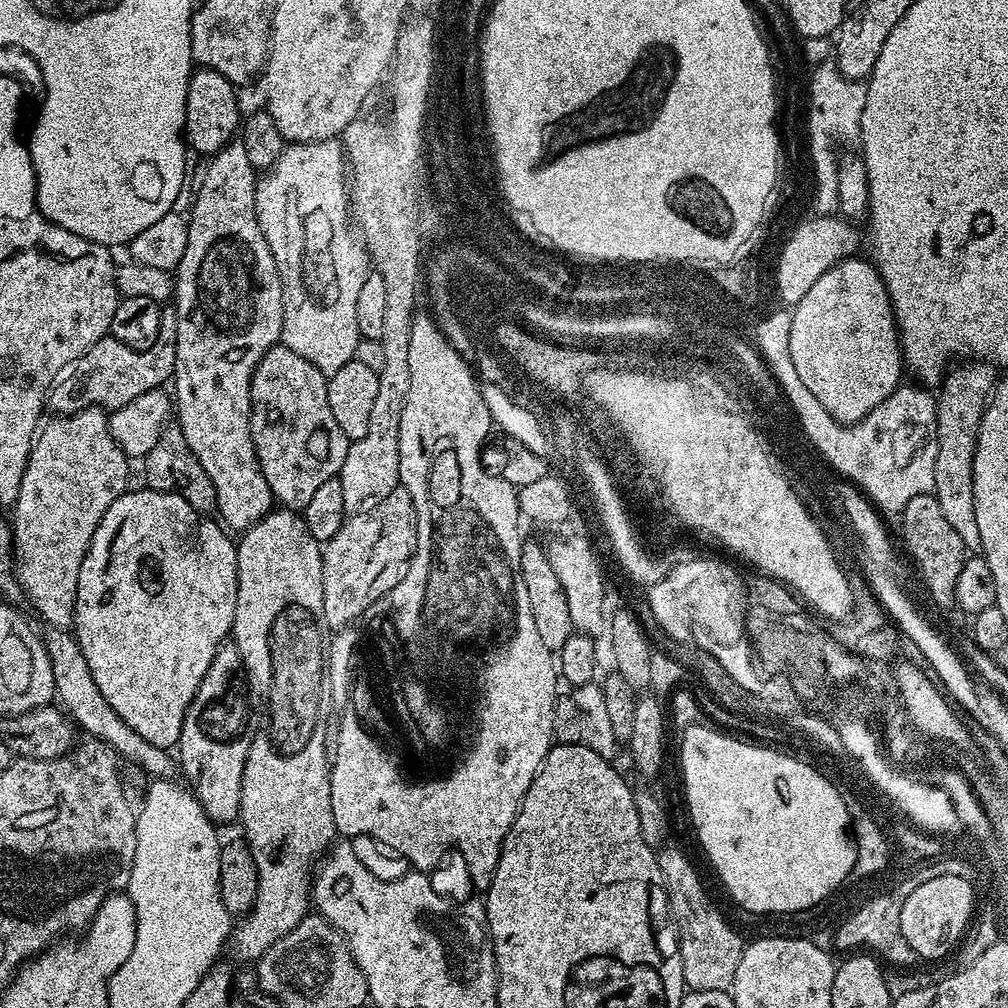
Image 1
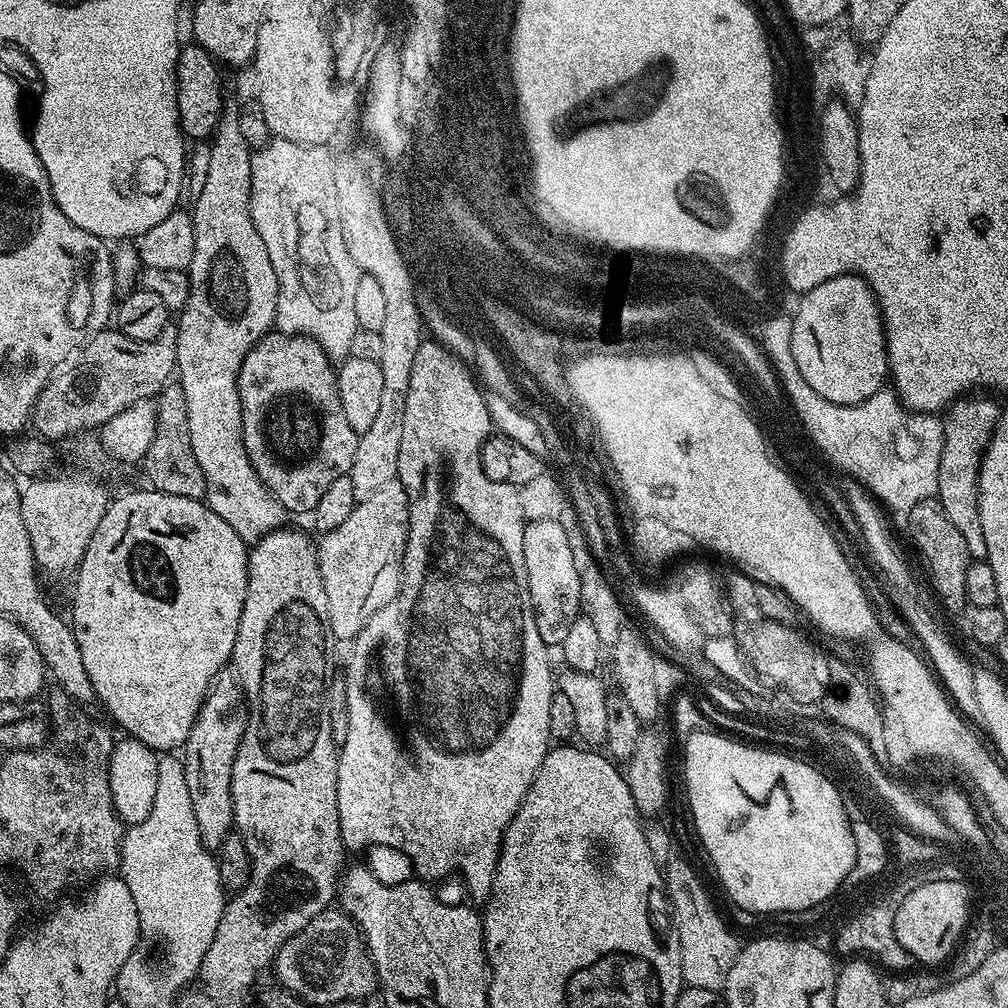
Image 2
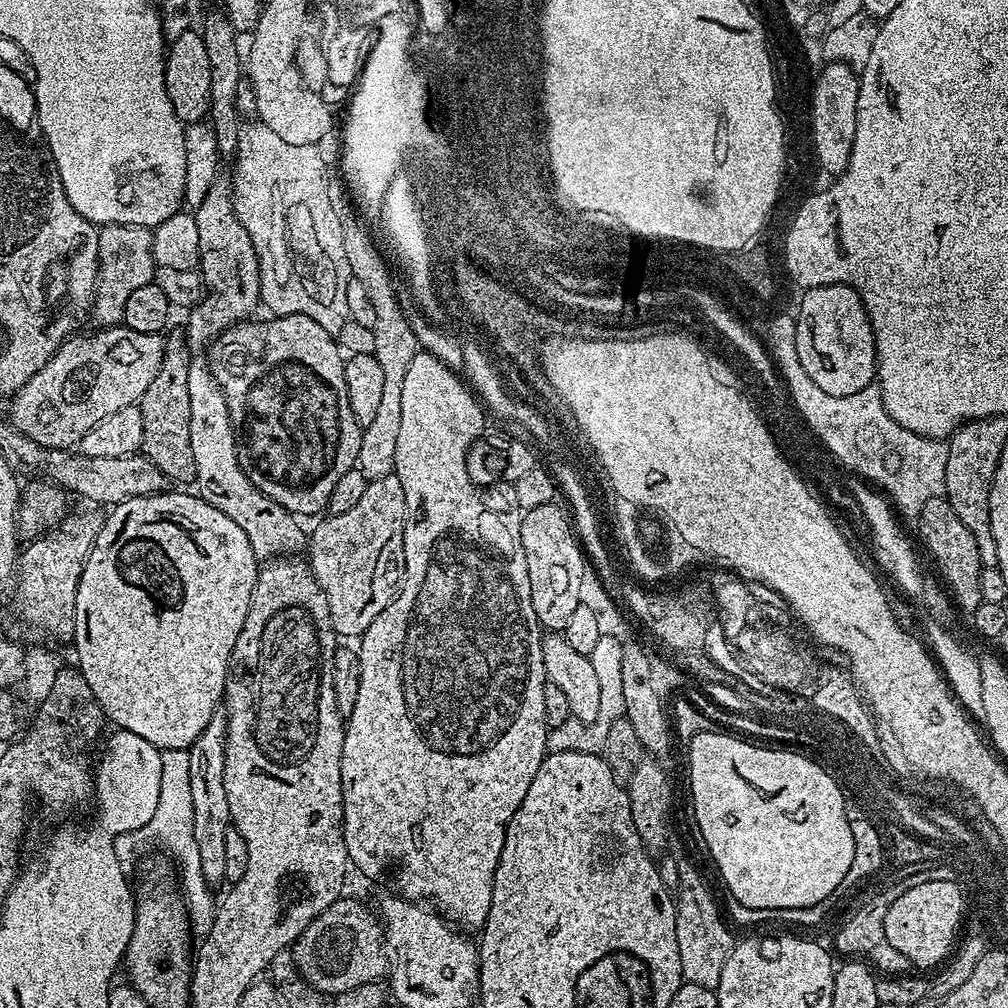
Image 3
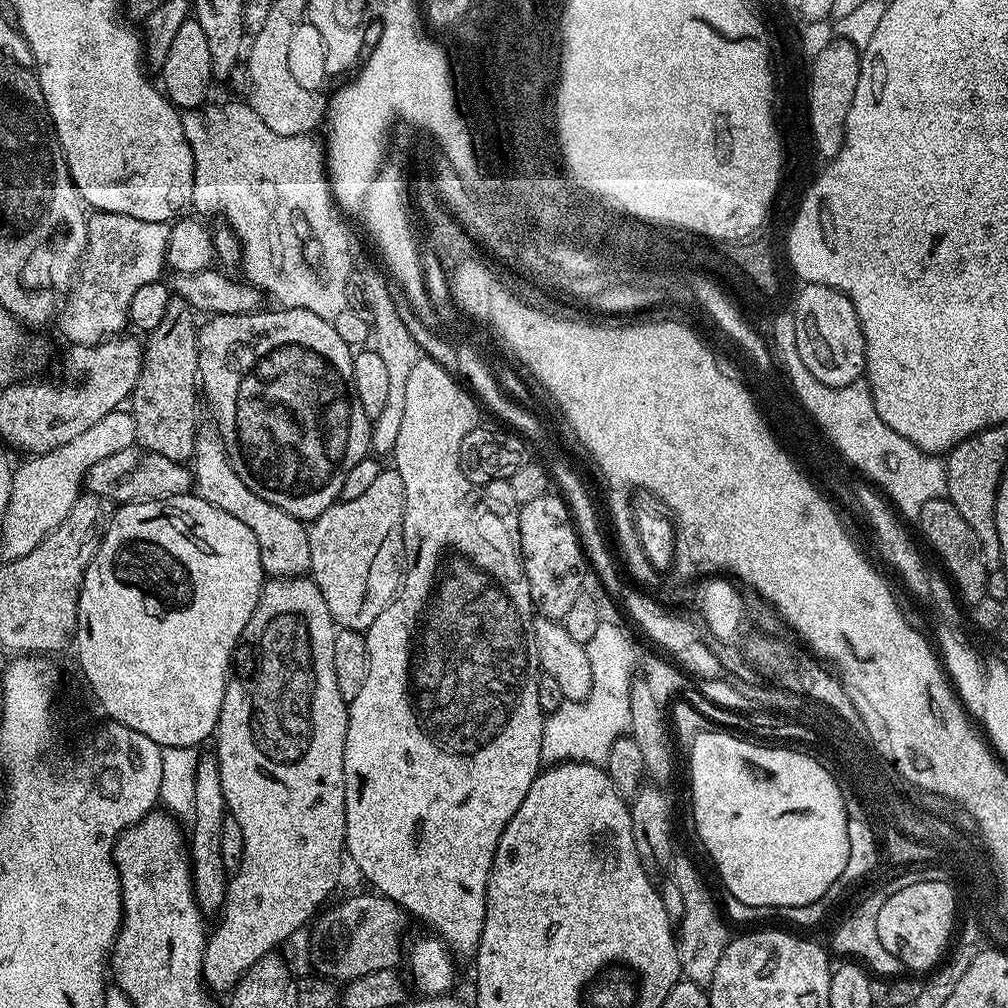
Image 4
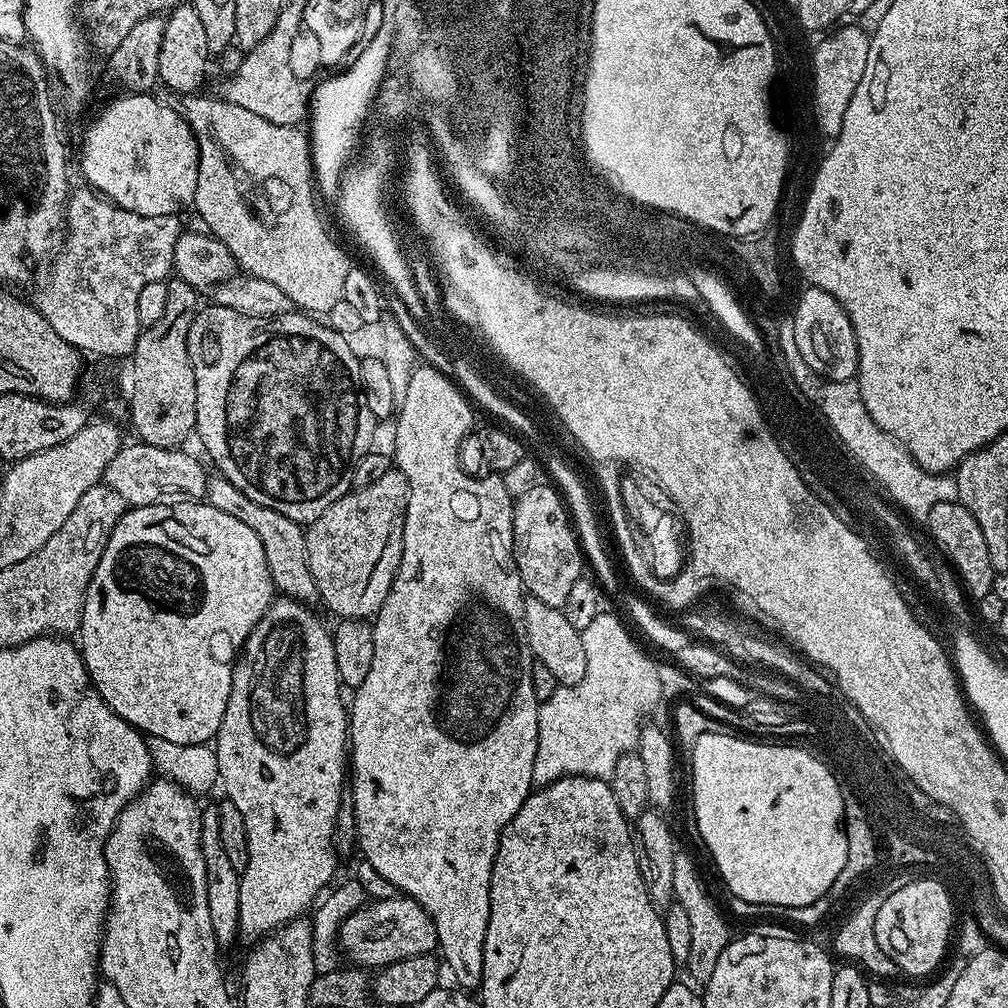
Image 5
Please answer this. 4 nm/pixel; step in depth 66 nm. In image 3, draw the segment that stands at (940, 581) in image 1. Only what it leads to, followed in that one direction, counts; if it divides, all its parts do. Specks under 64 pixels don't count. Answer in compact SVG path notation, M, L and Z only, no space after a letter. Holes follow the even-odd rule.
M941 496L932 498L932 503L924 509L924 519L921 521L921 531L918 536L923 540L928 540L932 560L940 563L941 568L944 568L945 576L948 576L946 592L951 603L961 613L964 611L964 614L971 614L974 610L978 610L982 602L978 586L982 567L978 554L978 542L974 542L974 534L966 530L962 518L954 514L954 506L950 506L946 498Z

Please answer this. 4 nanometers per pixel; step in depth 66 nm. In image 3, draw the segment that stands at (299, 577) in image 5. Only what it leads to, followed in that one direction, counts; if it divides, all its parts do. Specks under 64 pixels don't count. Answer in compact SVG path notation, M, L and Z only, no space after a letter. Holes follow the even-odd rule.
M200 358L193 359L190 365L188 385L190 386L190 447L194 453L194 466L196 467L194 484L195 487L200 487L197 488L198 495L207 504L214 506L214 510L222 510L222 514L226 514L226 518L234 518L234 522L238 522L238 526L242 526L246 538L250 538L250 546L254 546L257 554L269 552L267 554L269 557L284 558L289 554L303 553L306 548L306 532L300 529L301 521L282 506L278 506L278 502L274 502L274 498L262 494L262 490L258 490L258 486L254 486L254 482L250 482L250 478L246 478L246 470L242 470L238 458L236 431L232 425L226 398L211 367L205 361L203 364Z

